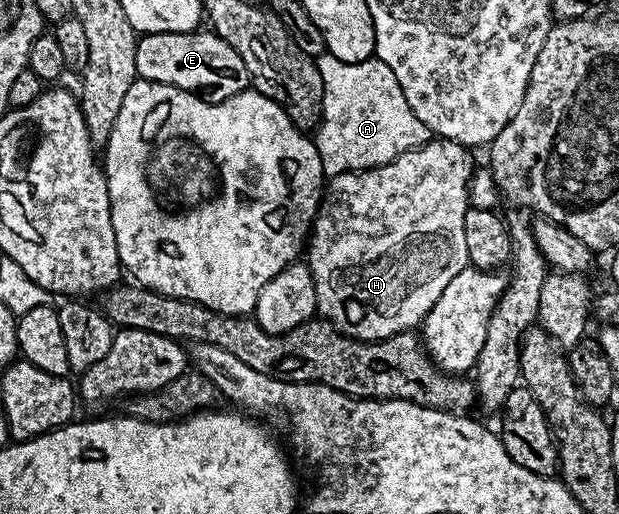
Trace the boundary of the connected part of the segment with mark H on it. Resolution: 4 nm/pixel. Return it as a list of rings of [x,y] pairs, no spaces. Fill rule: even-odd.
[[[431,138],[424,146],[400,154],[395,160],[379,168],[366,168],[362,172],[345,172],[329,177],[322,194],[322,203],[318,205],[318,212],[314,216],[312,231],[308,237],[308,251],[304,256],[305,263],[310,265],[318,303],[317,315],[321,319],[327,320],[332,326],[336,326],[336,330],[357,340],[387,340],[390,336],[417,329],[417,324],[421,325],[438,308],[438,299],[440,294],[444,294],[444,286],[448,286],[452,278],[462,276],[470,264],[468,242],[464,238],[464,218],[466,211],[472,207],[470,178],[476,171],[476,163],[470,157],[470,152],[467,145]]]

